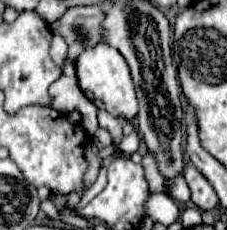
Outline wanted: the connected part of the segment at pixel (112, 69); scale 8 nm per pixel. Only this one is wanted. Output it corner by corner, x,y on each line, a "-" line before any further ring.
94,45
90,49
84,49
76,57
76,75
78,75
80,89
92,97
92,101
96,103
98,109
108,111
110,115
114,115
118,119
126,119
126,121
136,117
138,101
136,101
136,91
132,85
130,69
128,69
124,57
114,47

